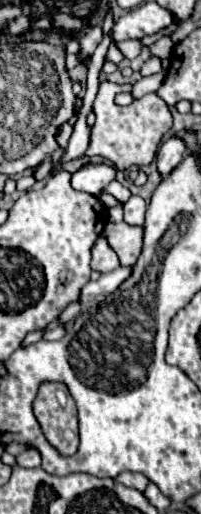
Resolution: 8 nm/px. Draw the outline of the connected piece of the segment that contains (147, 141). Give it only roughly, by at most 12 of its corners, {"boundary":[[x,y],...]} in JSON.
{"boundary":[[101,83],[85,157],[149,165],[171,113],[157,93],[131,105],[131,85]]}

